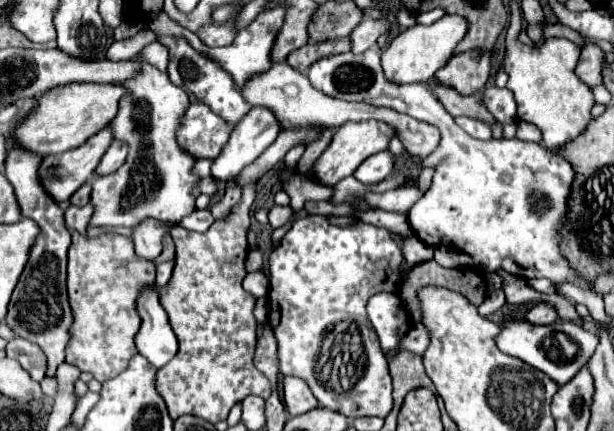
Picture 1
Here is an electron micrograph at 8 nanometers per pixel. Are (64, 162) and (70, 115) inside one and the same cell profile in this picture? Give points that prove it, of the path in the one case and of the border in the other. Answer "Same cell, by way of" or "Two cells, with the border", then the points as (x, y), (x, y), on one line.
Two cells, with the border (42, 156), (58, 155), (59, 153), (66, 153), (69, 149), (76, 149), (85, 141), (88, 141), (89, 137), (108, 127)

